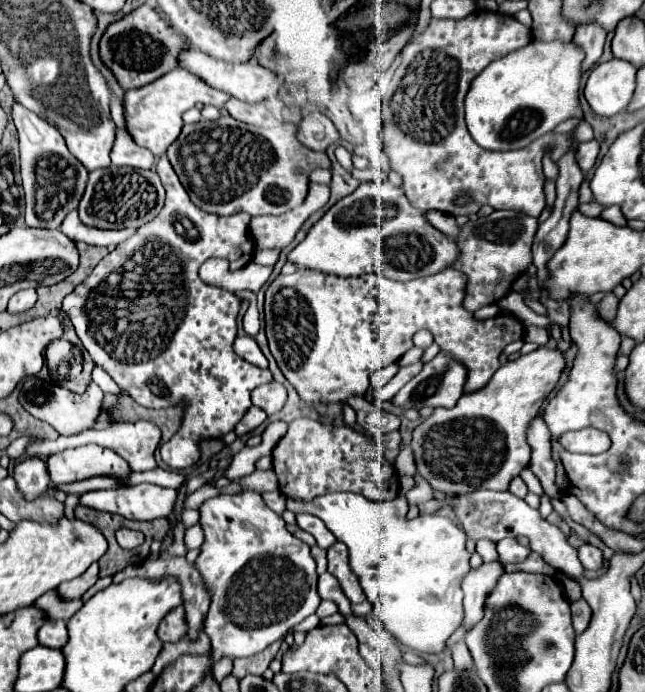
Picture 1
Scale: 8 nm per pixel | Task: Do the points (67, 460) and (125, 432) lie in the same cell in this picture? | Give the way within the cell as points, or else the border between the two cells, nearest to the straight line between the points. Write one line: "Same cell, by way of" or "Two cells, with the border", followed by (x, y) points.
Two cells, with the border (47, 457), (62, 453), (66, 449), (96, 444), (108, 447), (108, 449), (118, 453), (120, 457), (123, 457), (130, 464), (133, 472)

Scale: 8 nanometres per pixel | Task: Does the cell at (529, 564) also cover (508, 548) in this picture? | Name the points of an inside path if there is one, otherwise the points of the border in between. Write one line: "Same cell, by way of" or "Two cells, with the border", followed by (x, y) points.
Two cells, with the border (503, 564), (516, 564), (522, 562), (524, 561), (524, 559), (526, 559), (526, 557), (528, 557), (528, 555), (530, 555), (531, 551)

